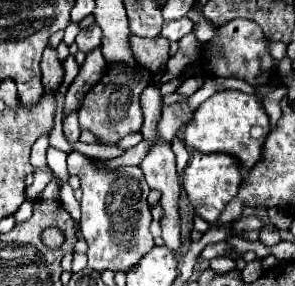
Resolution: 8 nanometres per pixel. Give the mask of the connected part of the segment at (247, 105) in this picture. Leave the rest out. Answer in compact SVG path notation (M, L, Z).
M219 91L195 111L185 129L185 143L187 147L201 153L227 153L235 157L243 169L253 169L255 163L261 159L263 143L269 131L269 117L259 97L247 95L243 91Z

